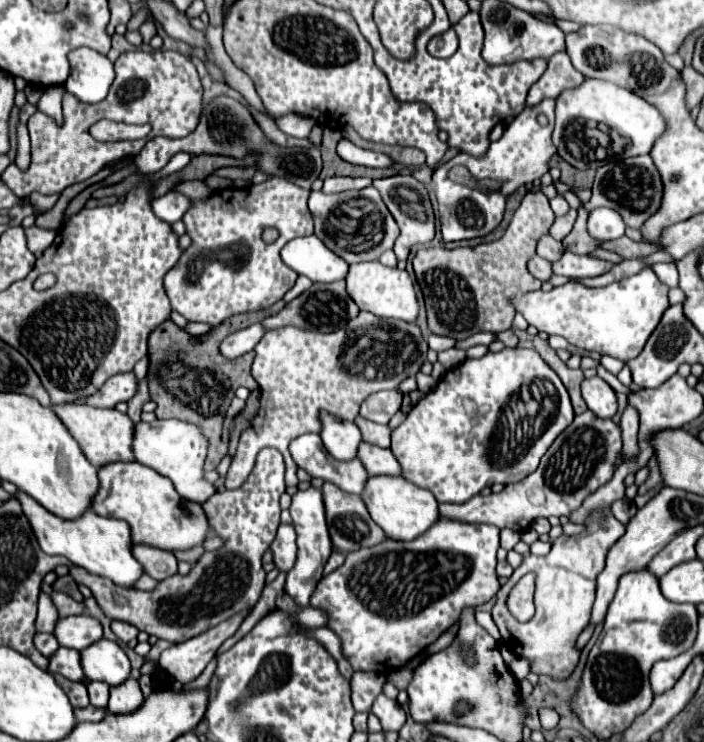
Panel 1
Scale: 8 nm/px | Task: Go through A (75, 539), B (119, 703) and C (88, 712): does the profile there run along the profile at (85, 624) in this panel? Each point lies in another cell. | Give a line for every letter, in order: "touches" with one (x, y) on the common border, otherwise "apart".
A: apart
B: apart
C: apart

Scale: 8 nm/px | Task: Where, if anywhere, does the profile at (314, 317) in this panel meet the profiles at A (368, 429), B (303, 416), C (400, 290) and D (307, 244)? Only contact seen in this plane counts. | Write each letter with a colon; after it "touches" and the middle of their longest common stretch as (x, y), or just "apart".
A: apart
B: touches (313, 330)
C: touches (350, 296)
D: touches (329, 282)

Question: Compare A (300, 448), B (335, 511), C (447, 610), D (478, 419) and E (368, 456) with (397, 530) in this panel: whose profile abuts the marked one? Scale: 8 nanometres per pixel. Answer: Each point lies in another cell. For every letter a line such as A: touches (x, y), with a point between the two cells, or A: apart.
A: touches (364, 486)
B: touches (372, 518)
C: touches (414, 538)
D: touches (421, 487)
E: touches (384, 474)

